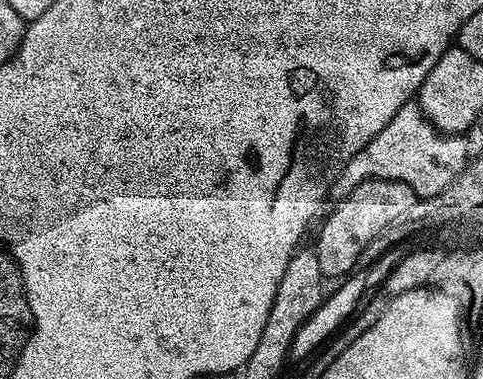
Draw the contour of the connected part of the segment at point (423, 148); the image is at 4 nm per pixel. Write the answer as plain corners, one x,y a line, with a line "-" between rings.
417,101
405,102
381,132
376,132
376,136
372,136
352,160
338,167
330,186
330,198
334,202
344,200
348,192
373,178
403,182
418,194
419,199
432,198
448,189
457,174
467,166
464,139
462,134
444,134
437,130
424,116

